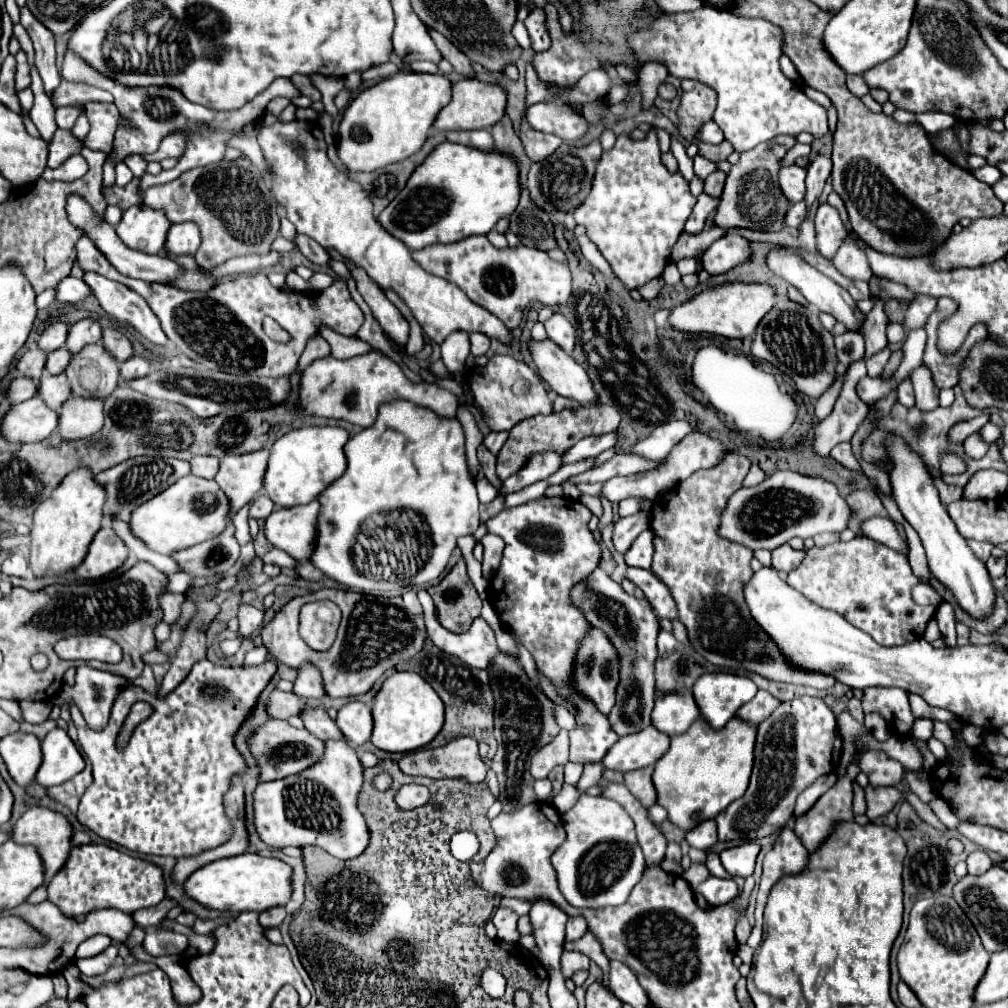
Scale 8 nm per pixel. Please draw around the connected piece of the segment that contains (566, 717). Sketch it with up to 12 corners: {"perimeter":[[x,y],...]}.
{"perimeter":[[556,706],[560,728],[568,732],[576,728],[568,710]]}

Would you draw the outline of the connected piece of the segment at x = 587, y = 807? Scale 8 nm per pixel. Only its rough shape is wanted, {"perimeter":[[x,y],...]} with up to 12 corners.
{"perimeter":[[582,794],[552,856],[564,898],[624,904],[646,868],[628,812]]}

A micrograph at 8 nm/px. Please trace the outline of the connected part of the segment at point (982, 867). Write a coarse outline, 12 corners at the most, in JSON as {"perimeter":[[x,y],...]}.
{"perimeter":[[984,850],[968,854],[968,874],[986,872],[992,866]]}

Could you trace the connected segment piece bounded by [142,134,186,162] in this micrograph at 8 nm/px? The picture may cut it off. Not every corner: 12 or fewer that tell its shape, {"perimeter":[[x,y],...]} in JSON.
{"perimeter":[[180,134],[168,136],[158,152],[142,154],[146,162],[162,162],[178,158],[186,140]]}

